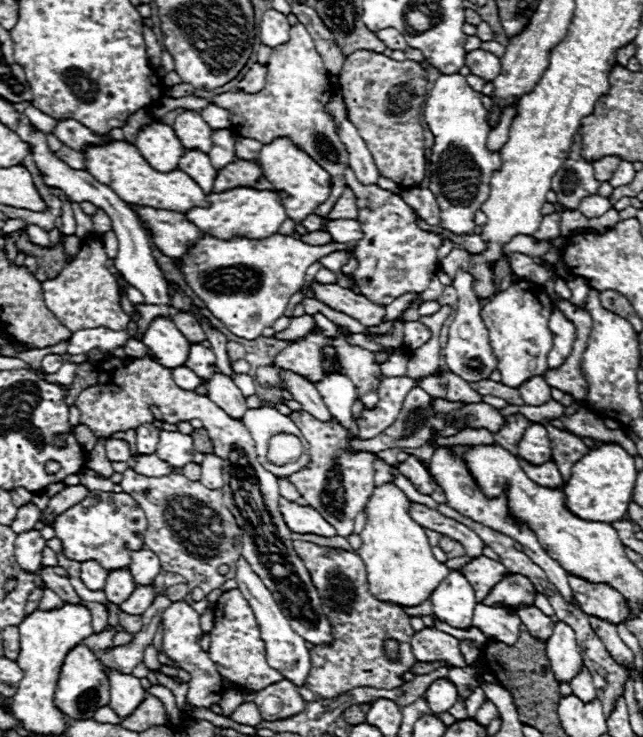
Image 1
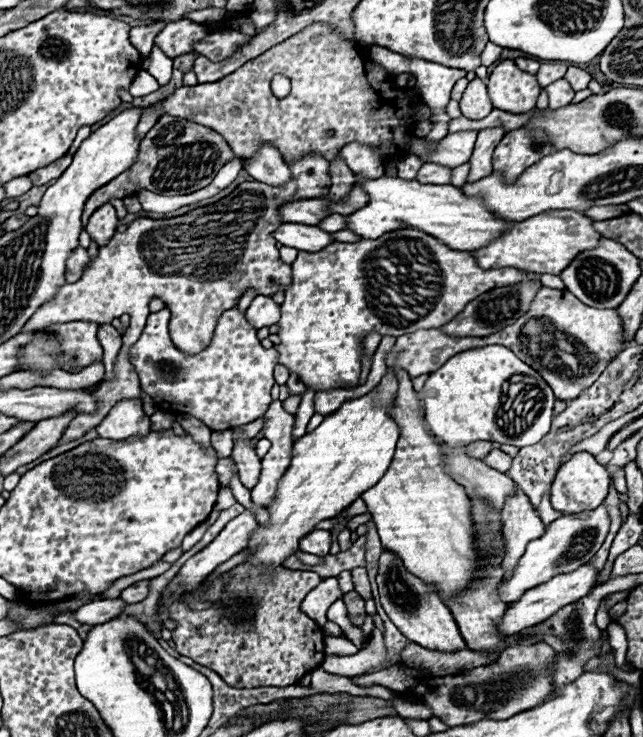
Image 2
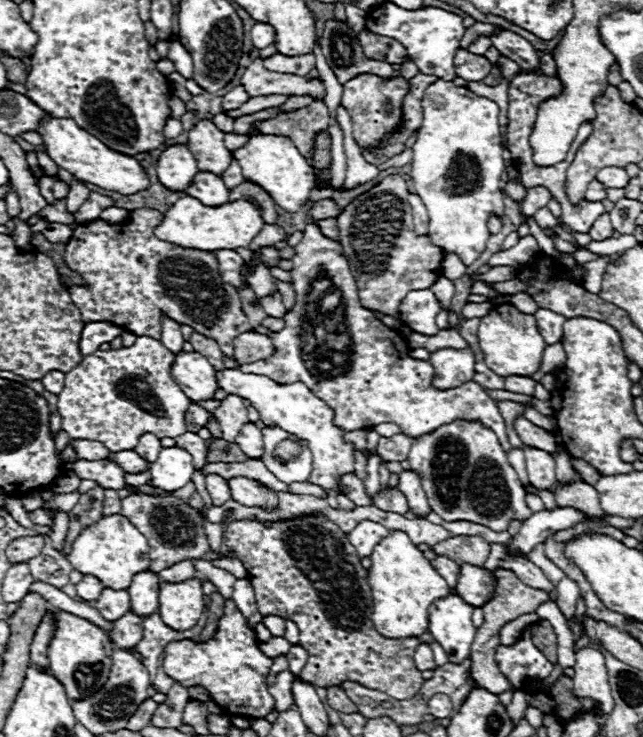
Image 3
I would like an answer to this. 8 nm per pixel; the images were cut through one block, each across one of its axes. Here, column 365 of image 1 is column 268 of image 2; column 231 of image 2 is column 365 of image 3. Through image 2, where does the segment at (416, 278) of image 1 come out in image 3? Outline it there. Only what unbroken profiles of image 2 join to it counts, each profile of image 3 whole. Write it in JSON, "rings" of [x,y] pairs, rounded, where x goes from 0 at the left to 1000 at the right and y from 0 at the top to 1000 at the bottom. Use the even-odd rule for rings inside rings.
{"rings":[[[603,239],[575,261],[557,266],[526,293],[526,326],[544,358],[544,369],[557,385],[563,415],[603,429],[619,426],[622,407],[641,396],[669,391],[684,374],[687,336],[669,328],[666,320],[647,320],[638,307],[641,282],[635,274],[635,252],[625,239]]]}

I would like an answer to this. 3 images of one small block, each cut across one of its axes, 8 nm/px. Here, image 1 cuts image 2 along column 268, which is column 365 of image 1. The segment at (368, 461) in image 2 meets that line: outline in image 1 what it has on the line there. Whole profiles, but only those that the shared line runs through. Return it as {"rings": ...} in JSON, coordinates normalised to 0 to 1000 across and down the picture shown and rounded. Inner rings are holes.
{"rings":[[[607,654],[585,659],[566,689],[569,714],[560,722],[563,741],[557,746],[557,754],[563,754],[569,765],[575,803],[588,814],[607,814],[619,822],[653,820],[700,779],[700,771],[675,757],[663,716],[641,706],[635,689],[638,678],[619,659]]]}

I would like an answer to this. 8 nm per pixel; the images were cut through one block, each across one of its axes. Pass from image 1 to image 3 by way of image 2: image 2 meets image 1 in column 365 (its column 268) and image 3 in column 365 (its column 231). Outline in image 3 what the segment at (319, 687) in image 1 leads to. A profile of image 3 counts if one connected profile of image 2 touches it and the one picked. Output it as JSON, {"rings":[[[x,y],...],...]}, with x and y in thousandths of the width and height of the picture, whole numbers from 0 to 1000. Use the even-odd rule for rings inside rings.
{"rings":[[[463,700],[463,703],[451,703],[451,706],[442,706],[442,708],[411,708],[404,711],[401,706],[364,706],[361,711],[351,714],[348,719],[348,730],[351,730],[351,738],[358,746],[367,749],[367,754],[376,760],[379,771],[386,773],[386,787],[395,798],[395,806],[398,806],[398,820],[401,820],[401,828],[407,836],[435,836],[442,841],[457,841],[457,847],[463,849],[467,855],[467,874],[470,879],[476,879],[479,885],[479,896],[476,896],[476,904],[467,915],[470,923],[488,928],[488,931],[501,931],[501,934],[510,934],[510,931],[529,931],[532,925],[538,923],[547,923],[547,925],[557,925],[569,934],[582,934],[582,936],[591,936],[591,939],[600,939],[603,944],[616,947],[616,950],[631,950],[638,944],[644,944],[656,928],[659,928],[659,920],[653,915],[653,909],[647,906],[644,901],[644,885],[653,874],[650,866],[628,866],[628,868],[616,868],[616,866],[597,866],[585,858],[582,852],[582,844],[579,844],[579,801],[572,795],[572,776],[563,771],[560,765],[560,757],[551,746],[551,741],[541,735],[541,727],[529,719],[526,711],[519,711],[516,706],[507,706],[507,700]]]}

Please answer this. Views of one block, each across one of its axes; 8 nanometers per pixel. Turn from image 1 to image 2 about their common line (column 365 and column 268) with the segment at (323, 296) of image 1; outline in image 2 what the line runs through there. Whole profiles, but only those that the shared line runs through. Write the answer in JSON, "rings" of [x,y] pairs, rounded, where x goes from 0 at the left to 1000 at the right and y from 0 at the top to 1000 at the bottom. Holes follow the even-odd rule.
{"rings":[[[398,402],[383,421],[383,431],[398,440],[398,445],[423,442],[435,434],[435,415],[417,402]]]}

